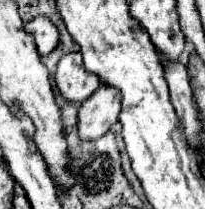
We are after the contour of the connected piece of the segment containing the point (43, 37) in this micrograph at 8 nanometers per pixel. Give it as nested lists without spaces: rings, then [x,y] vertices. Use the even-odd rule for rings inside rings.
[[[45,16],[33,18],[33,20],[25,26],[25,30],[35,36],[35,40],[37,40],[37,50],[39,50],[41,56],[47,56],[47,54],[53,52],[53,50],[57,48],[57,44],[59,44],[59,32],[57,32],[57,28],[55,28],[53,22],[51,22],[49,18],[45,18]]]

